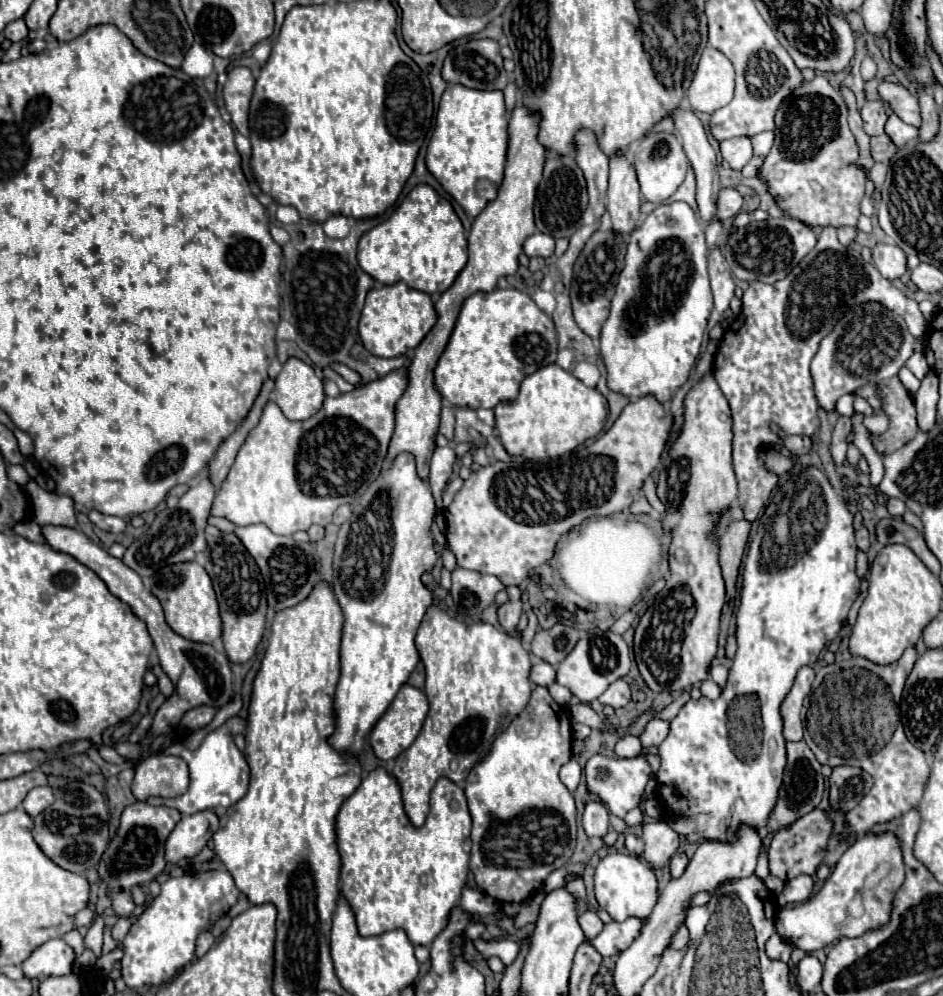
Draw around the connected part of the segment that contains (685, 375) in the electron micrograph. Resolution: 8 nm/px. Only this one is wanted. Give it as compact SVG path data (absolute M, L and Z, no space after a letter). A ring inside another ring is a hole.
M683 201L657 207L639 231L629 237L627 263L619 275L611 313L601 329L601 357L607 367L607 387L625 397L653 395L659 403L669 403L673 393L689 379L699 357L701 339L713 309L713 295L707 277L705 231L691 207ZM647 309L667 309L665 317L651 315Z

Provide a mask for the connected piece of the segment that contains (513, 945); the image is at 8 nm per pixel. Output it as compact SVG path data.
M477 939L473 941L477 951L483 955L483 957L491 957L491 955L497 955L505 967L509 967L515 957L519 955L519 949L521 945L517 941L511 941L511 939L505 939L505 941L497 941L497 943L485 943L483 939Z

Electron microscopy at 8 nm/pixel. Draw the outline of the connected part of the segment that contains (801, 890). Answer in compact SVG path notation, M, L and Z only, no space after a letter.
M799 875L785 883L785 889L777 897L779 905L785 907L787 903L803 903L813 895L813 879L809 875Z

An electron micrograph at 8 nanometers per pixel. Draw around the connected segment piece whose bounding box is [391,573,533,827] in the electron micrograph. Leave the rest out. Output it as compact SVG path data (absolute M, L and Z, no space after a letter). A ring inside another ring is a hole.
M423 573L423 585L433 593L433 605L427 609L421 627L417 631L417 649L421 653L421 661L425 663L425 695L429 699L429 713L425 717L425 723L413 741L409 749L405 749L393 763L393 775L397 777L401 791L403 791L403 803L405 813L409 815L411 823L415 827L421 827L425 823L425 817L429 813L429 793L435 787L439 777L449 777L455 783L463 783L471 767L481 761L489 749L493 739L497 737L499 729L507 727L527 705L531 695L531 653L523 647L521 639L507 635L505 631L499 631L491 623L475 623L465 625L451 617L445 609L441 609L437 603L445 601L447 589L437 585L433 573ZM457 759L459 767L457 771L451 771L451 761Z

